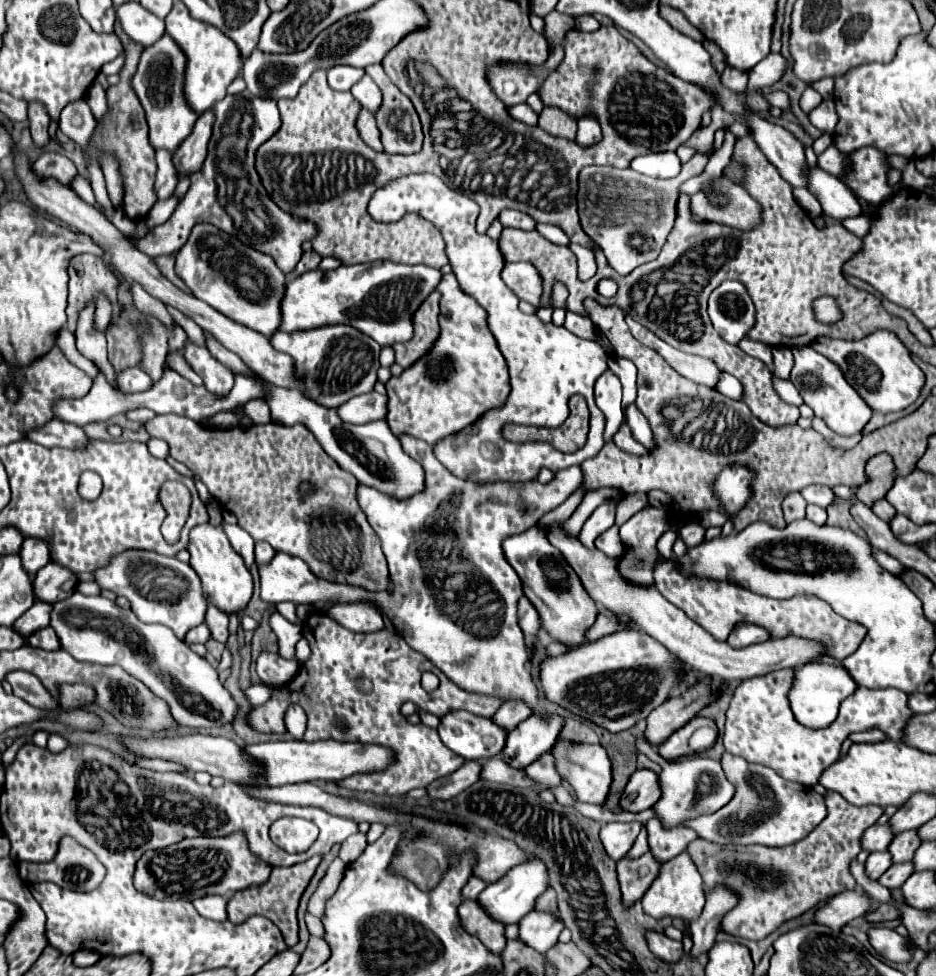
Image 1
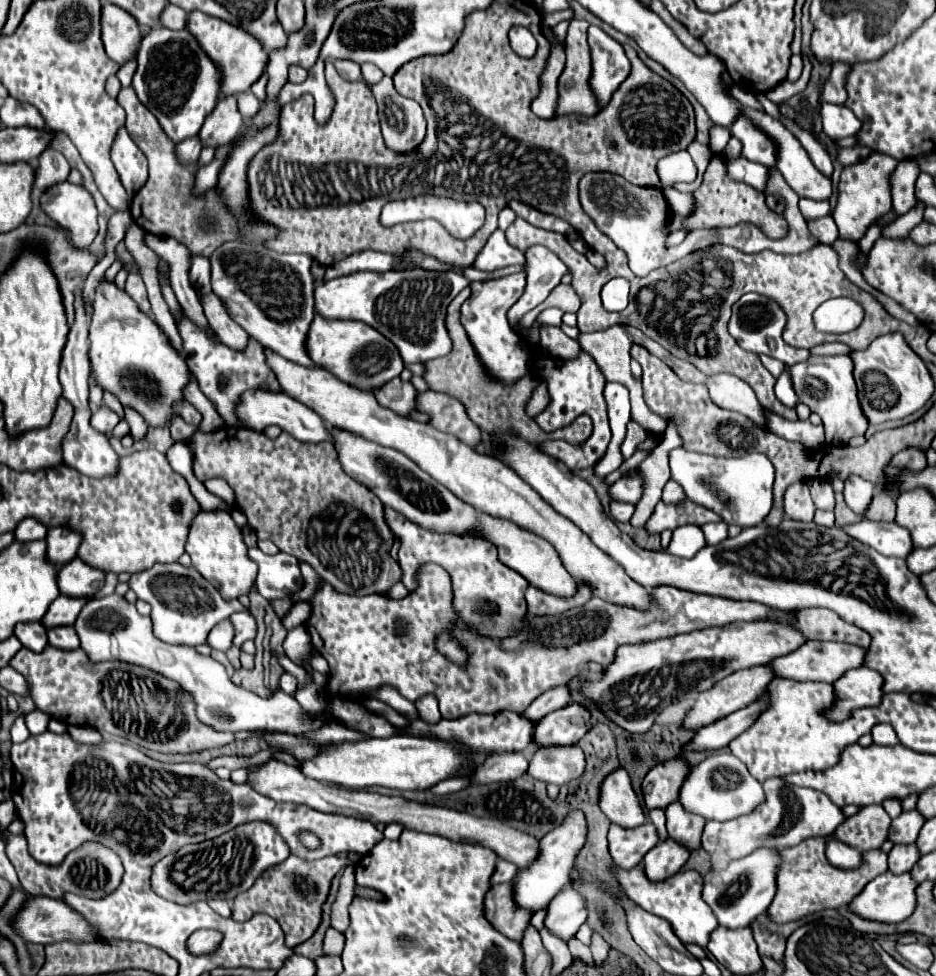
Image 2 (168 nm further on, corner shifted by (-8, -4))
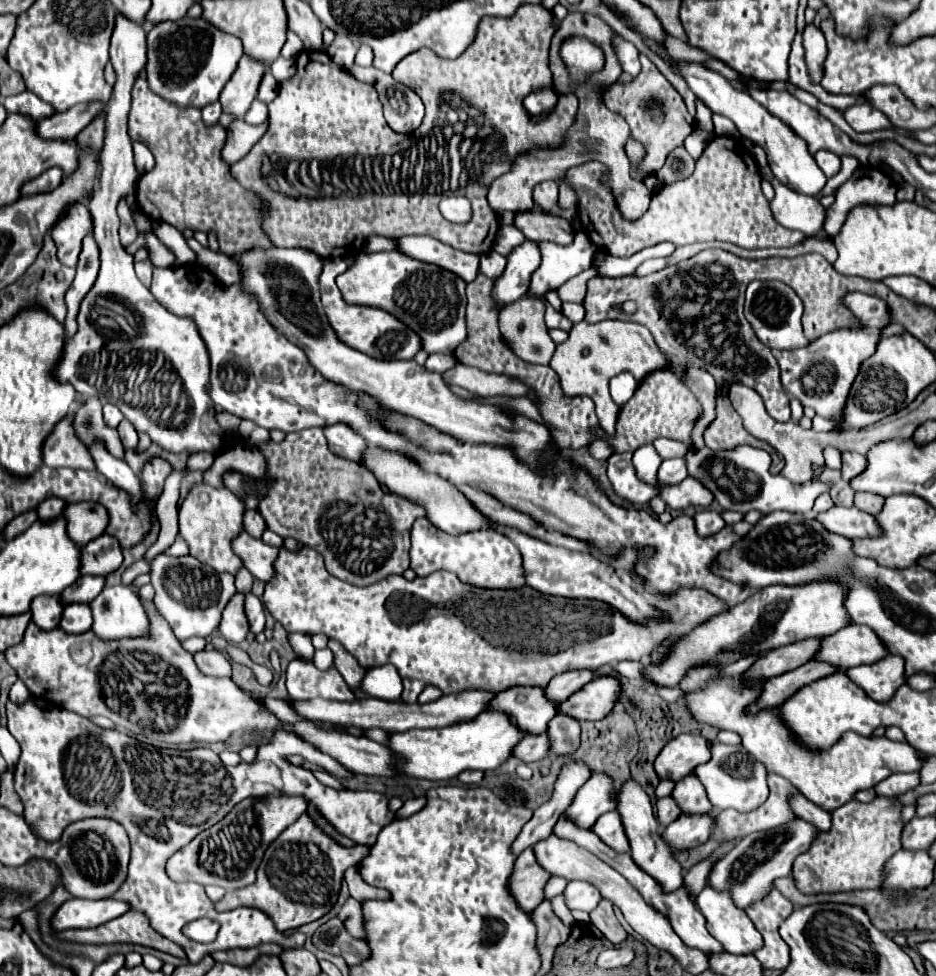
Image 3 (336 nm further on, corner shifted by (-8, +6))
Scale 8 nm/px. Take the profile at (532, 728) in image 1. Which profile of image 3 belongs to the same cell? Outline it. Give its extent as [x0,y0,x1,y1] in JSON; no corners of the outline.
[557,678,619,722]

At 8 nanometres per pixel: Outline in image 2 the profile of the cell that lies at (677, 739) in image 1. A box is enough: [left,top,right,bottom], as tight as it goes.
[685,700,767,752]

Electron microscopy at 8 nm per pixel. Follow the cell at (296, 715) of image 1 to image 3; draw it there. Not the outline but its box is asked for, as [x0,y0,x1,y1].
[289,632,313,660]

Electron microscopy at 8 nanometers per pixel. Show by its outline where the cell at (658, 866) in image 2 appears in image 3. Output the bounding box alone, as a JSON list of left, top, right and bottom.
[661,814,713,850]

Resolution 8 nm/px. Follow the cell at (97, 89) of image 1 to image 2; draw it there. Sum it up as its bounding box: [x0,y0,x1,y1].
[111,128,147,196]

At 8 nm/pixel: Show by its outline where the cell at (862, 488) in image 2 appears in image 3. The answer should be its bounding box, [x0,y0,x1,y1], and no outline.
[841,452,867,482]

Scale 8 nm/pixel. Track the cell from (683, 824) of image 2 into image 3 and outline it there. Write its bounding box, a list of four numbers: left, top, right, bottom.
[671,774,713,814]

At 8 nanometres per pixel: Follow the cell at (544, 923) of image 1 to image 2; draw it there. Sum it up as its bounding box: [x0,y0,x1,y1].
[545,886,587,938]

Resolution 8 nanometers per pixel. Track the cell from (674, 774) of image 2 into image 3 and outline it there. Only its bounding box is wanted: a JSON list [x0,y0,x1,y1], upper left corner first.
[655,734,709,782]

